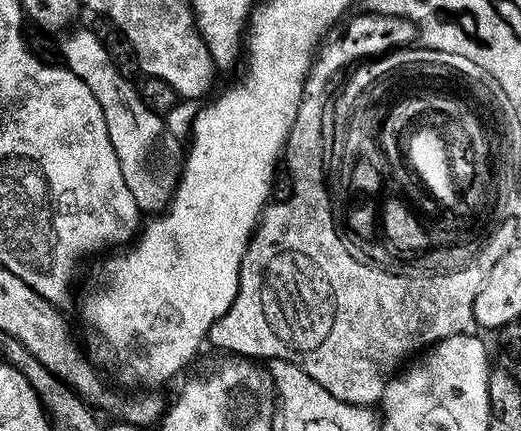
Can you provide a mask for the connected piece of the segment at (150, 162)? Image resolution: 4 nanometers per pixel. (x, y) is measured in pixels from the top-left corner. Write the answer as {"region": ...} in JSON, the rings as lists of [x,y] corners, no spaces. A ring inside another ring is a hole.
{"region":[[[75,29],[62,42],[61,52],[65,55],[64,67],[71,69],[76,76],[83,78],[83,82],[87,82],[87,86],[91,86],[91,94],[95,94],[95,102],[99,102],[103,110],[107,134],[111,138],[111,146],[115,146],[115,158],[119,158],[119,170],[123,174],[123,182],[127,182],[127,190],[131,190],[131,198],[135,198],[142,213],[164,212],[181,179],[182,141],[173,136],[160,115],[157,117],[141,101],[140,94],[125,81],[124,74],[117,69],[104,42],[91,29]]]}

